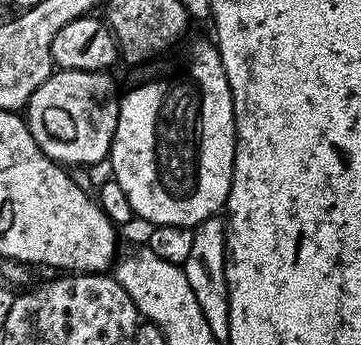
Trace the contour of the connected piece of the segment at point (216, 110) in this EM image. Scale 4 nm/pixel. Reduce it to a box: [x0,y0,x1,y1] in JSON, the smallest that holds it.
[108,40,237,228]

